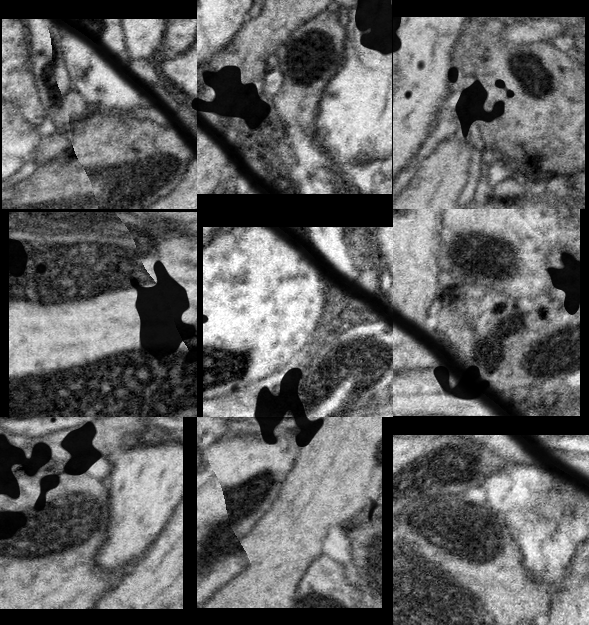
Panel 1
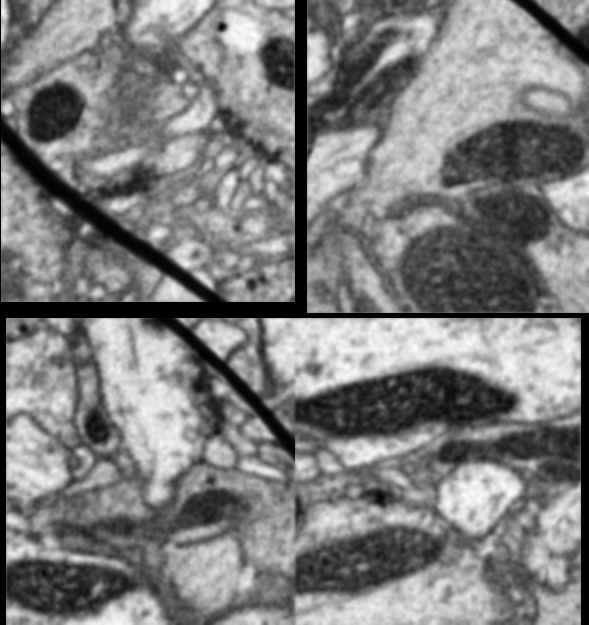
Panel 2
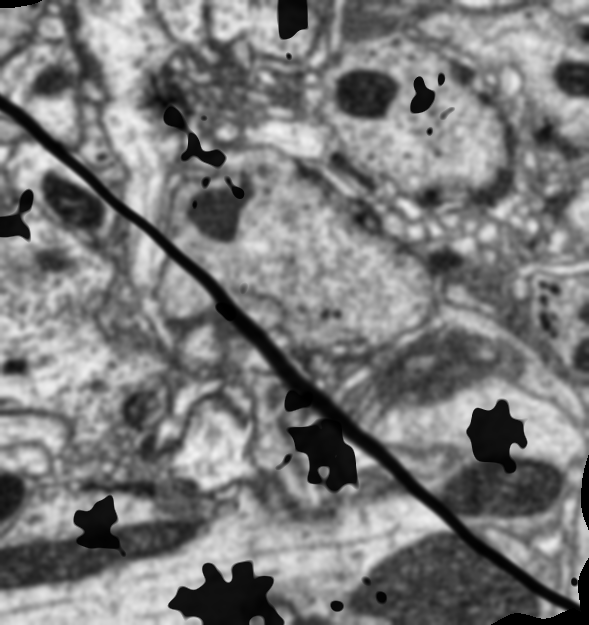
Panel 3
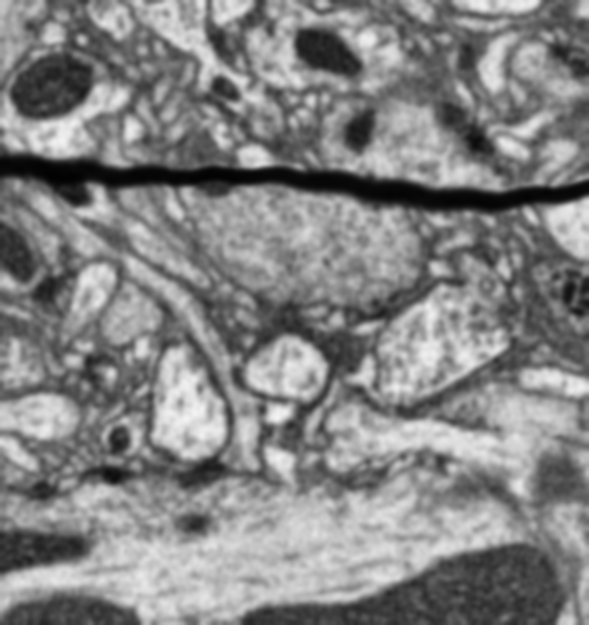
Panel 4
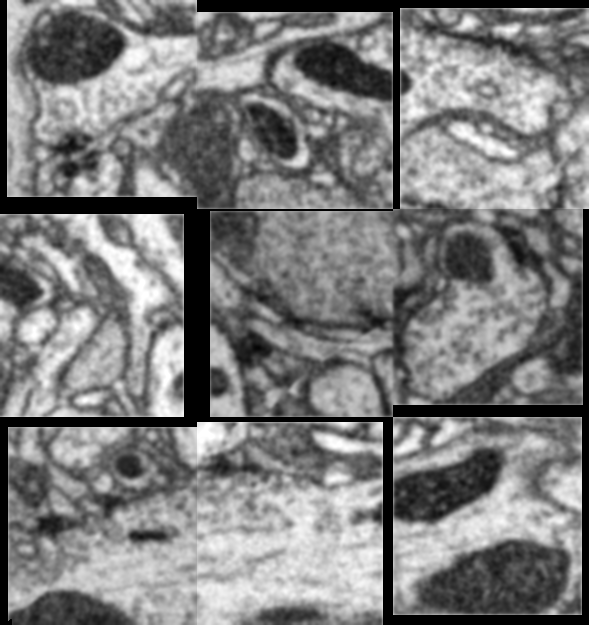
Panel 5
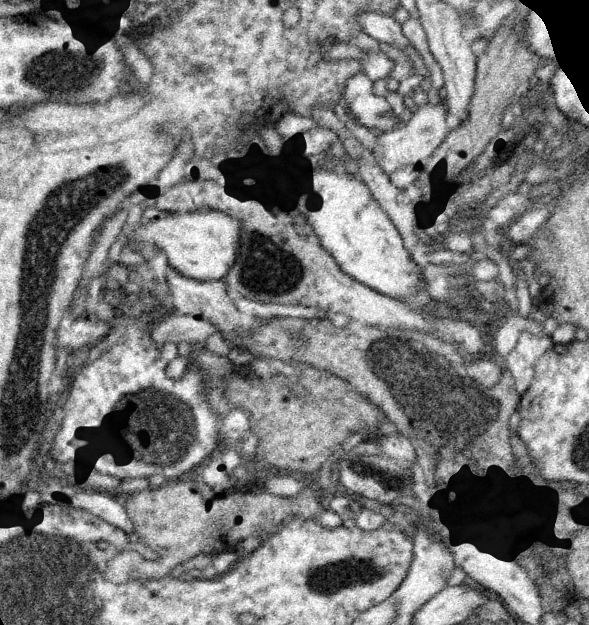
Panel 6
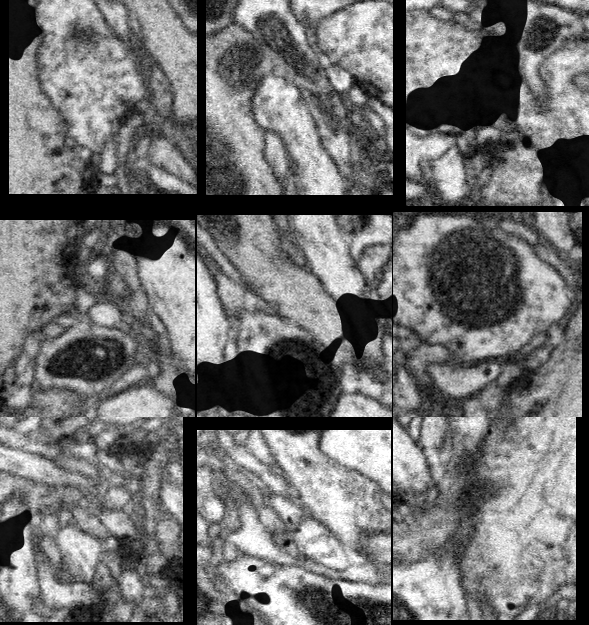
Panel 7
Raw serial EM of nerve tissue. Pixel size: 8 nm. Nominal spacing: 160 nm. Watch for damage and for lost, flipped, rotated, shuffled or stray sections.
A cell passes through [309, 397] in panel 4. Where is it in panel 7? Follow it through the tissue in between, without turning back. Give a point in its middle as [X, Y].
[373, 443]

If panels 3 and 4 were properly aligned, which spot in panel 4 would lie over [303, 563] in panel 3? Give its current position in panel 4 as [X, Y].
[315, 579]

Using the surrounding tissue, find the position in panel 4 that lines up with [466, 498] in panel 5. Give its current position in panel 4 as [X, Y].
[482, 503]

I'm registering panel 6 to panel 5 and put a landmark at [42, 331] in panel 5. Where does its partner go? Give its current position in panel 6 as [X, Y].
[495, 201]

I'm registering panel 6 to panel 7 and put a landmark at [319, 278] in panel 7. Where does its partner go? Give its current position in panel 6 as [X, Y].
[290, 361]

